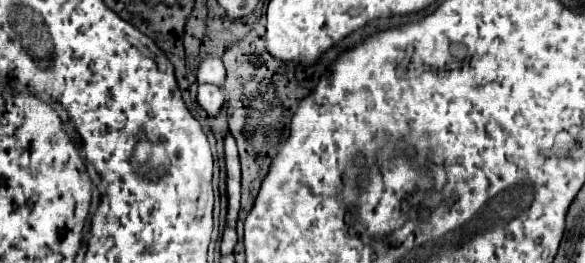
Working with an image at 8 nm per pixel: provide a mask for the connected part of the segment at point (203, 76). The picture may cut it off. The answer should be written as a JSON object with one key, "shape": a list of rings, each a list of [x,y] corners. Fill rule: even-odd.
{"shape":[[[208,57],[200,63],[198,67],[198,83],[212,83],[212,85],[222,85],[226,79],[226,71],[222,65],[222,59],[218,57]]]}

